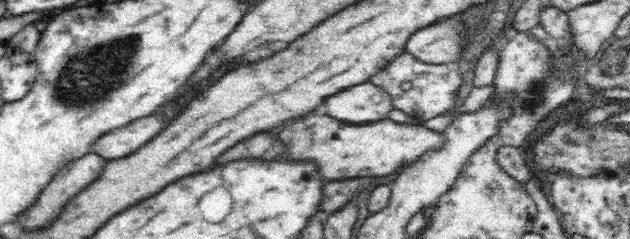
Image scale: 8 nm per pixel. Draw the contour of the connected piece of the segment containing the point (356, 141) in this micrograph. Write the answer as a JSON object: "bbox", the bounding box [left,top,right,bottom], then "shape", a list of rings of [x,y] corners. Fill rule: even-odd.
{"bbox":[280,113,444,180],"shape":[[[307,113],[296,118],[296,122],[288,122],[288,126],[280,132],[280,138],[288,144],[288,160],[312,160],[319,167],[321,176],[326,180],[355,179],[356,176],[381,177],[391,175],[396,170],[406,167],[420,158],[426,151],[436,151],[444,144],[443,133],[428,129],[418,122],[408,121],[398,123],[390,118],[382,119],[373,123],[354,125],[337,118],[324,115]]]}

